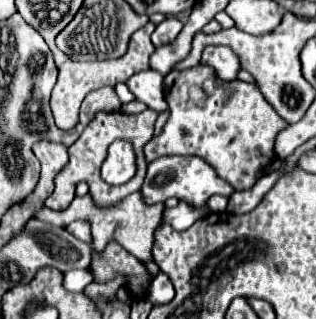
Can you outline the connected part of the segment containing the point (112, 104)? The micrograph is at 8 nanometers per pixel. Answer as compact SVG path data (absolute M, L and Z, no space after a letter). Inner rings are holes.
M103 86L103 88L97 88L90 92L81 104L81 110L79 110L79 122L77 126L73 128L79 128L83 130L87 126L87 118L85 118L85 112L92 119L97 110L109 110L109 112L115 112L115 110L121 110L121 100L117 98L115 94L115 88L113 86Z

